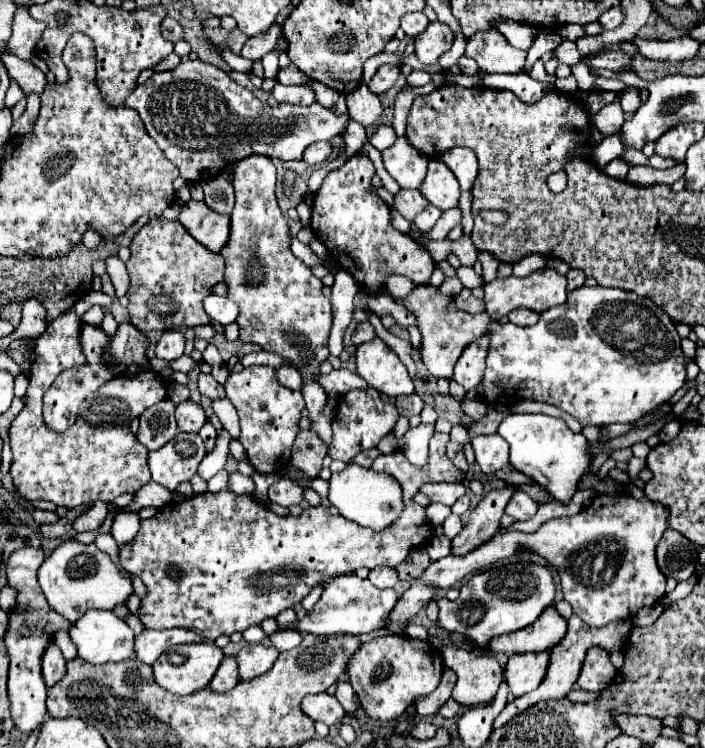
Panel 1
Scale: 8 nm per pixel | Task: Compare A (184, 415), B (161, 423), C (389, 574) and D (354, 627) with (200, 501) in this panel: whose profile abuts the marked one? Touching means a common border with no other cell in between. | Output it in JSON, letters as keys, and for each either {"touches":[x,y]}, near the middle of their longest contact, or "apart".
{"A":"apart","B":"apart","C":{"touches":[383,565]},"D":{"touches":[339,575]}}

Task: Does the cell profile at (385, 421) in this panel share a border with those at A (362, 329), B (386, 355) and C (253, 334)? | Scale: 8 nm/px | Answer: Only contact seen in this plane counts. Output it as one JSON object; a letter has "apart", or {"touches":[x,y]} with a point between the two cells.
{"A":"apart","B":{"touches":[379,392]},"C":{"touches":[331,431]}}

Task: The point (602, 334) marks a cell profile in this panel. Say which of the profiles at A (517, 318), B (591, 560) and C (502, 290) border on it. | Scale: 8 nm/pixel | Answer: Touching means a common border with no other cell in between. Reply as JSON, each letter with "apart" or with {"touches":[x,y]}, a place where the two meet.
{"A":{"touches":[525,325]},"B":"apart","C":{"touches":[556,305]}}

